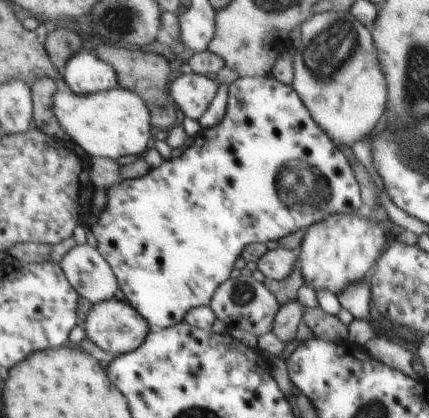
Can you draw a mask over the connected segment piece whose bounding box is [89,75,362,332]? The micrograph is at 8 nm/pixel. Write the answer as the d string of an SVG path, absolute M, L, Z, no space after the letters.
M268 75L254 78L238 77L236 82L231 82L228 86L226 112L224 118L220 120L220 124L216 124L212 128L201 128L193 137L193 143L182 150L182 154L178 158L166 159L158 168L152 168L148 174L140 178L123 179L118 184L110 186L106 192L104 208L96 216L96 220L89 225L98 242L98 252L104 255L106 262L114 270L117 282L126 299L146 319L149 331L152 332L160 332L163 328L171 327L178 322L184 323L184 316L186 316L186 312L190 312L190 308L209 306L218 286L230 278L230 272L246 246L278 241L291 232L300 230L300 228L308 228L312 224L324 220L330 214L340 214L340 212L353 214L362 204L360 186L348 158L344 156L344 149L336 145L319 124L316 124L292 85L283 84Z

